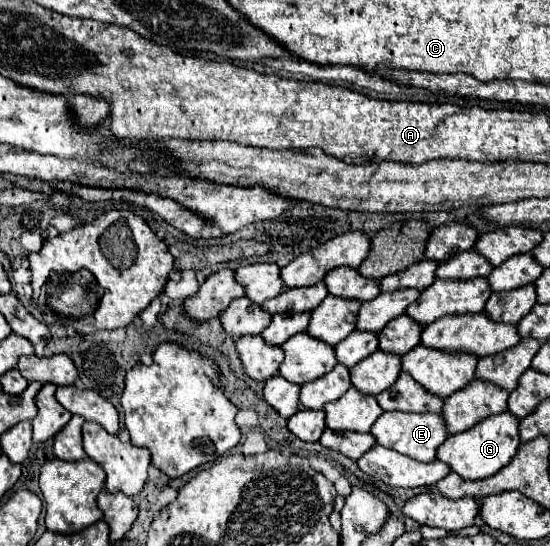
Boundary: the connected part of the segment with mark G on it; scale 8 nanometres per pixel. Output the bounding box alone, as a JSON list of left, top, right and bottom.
[438,412,520,480]

